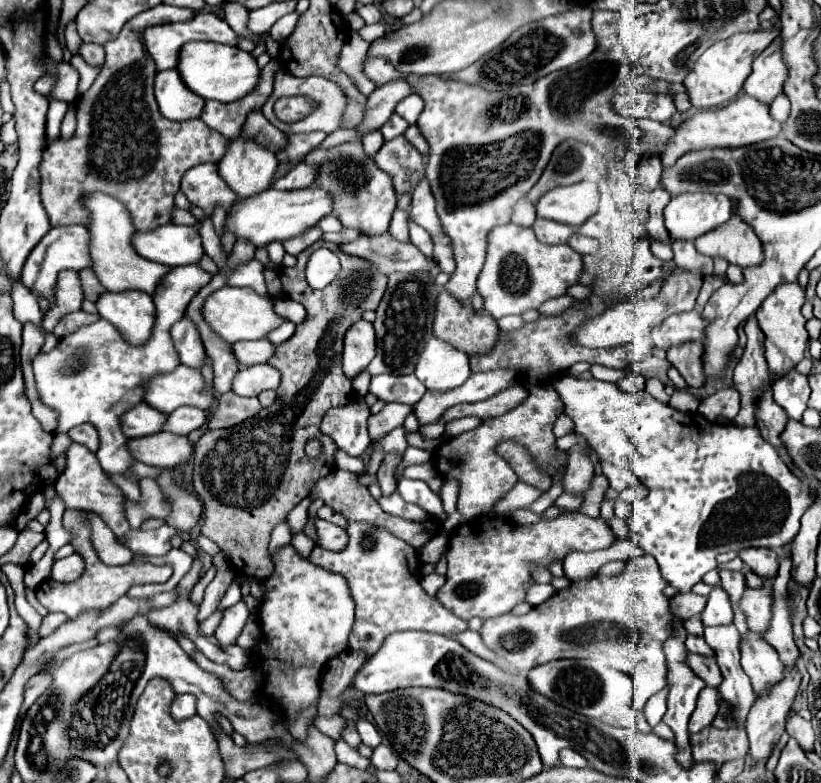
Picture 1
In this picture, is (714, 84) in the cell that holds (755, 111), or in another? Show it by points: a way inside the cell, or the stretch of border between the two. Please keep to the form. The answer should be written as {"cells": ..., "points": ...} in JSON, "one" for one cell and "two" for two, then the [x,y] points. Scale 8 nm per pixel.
{"cells":"two","points":[[694,110],[716,109],[718,106],[725,105],[725,103],[732,101],[735,97],[737,97],[737,95],[741,94]]}

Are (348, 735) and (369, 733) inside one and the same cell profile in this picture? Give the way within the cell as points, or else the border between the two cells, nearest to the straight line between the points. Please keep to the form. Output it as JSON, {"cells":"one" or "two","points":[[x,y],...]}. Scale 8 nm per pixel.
{"cells":"two","points":[[355,721],[355,725],[358,734],[362,739],[362,743]]}

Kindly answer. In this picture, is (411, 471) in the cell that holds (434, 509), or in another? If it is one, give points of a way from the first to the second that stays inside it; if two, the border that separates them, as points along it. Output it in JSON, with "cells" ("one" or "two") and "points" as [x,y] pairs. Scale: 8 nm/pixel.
{"cells":"two","points":[[403,475],[409,479],[423,480],[424,482],[426,482],[426,484],[428,484],[432,492],[435,492],[436,494],[440,495]]}

